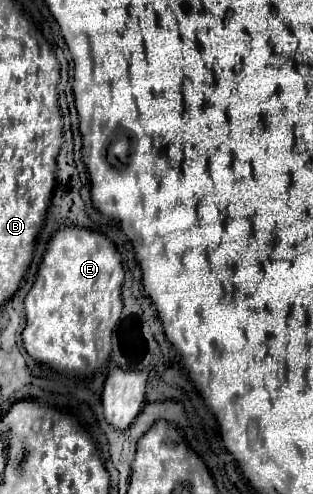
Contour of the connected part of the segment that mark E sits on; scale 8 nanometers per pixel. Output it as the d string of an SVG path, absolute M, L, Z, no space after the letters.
M63 227L53 233L45 247L45 255L37 267L35 283L25 297L27 325L23 329L25 351L41 363L47 363L55 371L73 375L93 375L111 355L111 333L119 321L123 301L123 265L121 255L113 243L105 243L101 235L81 227Z

